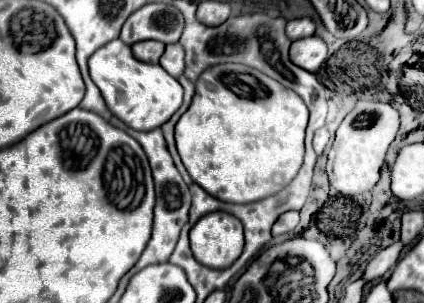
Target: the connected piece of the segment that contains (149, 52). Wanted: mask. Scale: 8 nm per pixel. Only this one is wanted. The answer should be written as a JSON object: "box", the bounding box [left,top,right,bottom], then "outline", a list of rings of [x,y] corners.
{"box":[132,41,166,63],"outline":[[[140,41],[140,43],[132,45],[134,57],[140,61],[146,61],[146,63],[158,63],[164,49],[166,49],[166,45],[160,41]]]}

